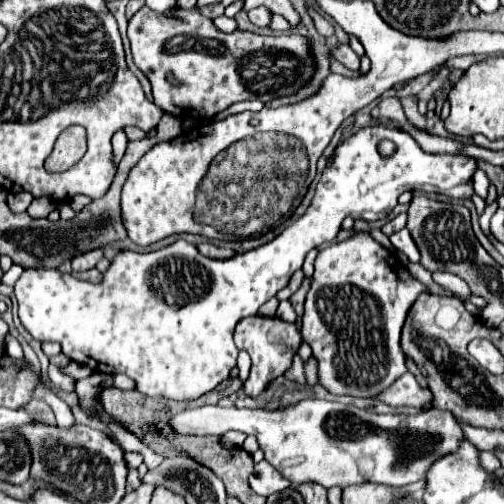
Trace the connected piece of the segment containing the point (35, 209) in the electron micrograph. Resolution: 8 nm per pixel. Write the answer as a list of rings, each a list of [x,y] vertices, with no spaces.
[[[39,197],[31,201],[27,212],[33,218],[46,218],[53,209],[55,209],[53,201],[49,201],[47,197]]]

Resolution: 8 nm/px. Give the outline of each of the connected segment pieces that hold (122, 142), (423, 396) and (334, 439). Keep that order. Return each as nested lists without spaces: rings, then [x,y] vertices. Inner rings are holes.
[[[123,131],[115,133],[115,137],[113,137],[113,165],[115,165],[115,167],[119,165],[121,157],[123,157],[123,153],[125,153],[125,147],[127,147],[127,137],[125,137],[125,133],[123,133]]]
[[[405,373],[403,377],[399,377],[399,381],[395,381],[395,385],[391,385],[391,389],[387,389],[387,393],[383,393],[383,397],[377,397],[377,399],[391,407],[421,409],[425,405],[431,405],[433,393],[427,387],[421,387],[411,373]]]
[[[303,399],[285,409],[239,409],[239,407],[219,407],[205,405],[197,409],[187,409],[171,419],[171,427],[177,433],[191,435],[223,435],[227,431],[243,431],[257,437],[261,451],[265,453],[265,461],[271,463],[291,485],[303,483],[319,483],[325,489],[331,487],[351,487],[361,483],[383,483],[383,485],[409,485],[425,477],[429,467],[445,457],[447,453],[455,453],[465,441],[465,433],[453,413],[431,407],[429,411],[421,411],[417,415],[381,415],[369,409],[357,409],[355,405],[343,405],[337,401],[323,399]]]

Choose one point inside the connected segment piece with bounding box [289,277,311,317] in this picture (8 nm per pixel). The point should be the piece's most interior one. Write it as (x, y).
(298, 299)

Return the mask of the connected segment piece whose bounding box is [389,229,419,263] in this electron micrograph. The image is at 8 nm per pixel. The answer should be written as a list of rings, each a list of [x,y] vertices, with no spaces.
[[[401,229],[401,231],[393,233],[389,239],[391,239],[391,243],[397,251],[401,251],[409,257],[409,261],[413,261],[413,263],[419,261],[419,251],[415,249],[415,243],[411,241],[411,235],[407,233],[407,229]]]

